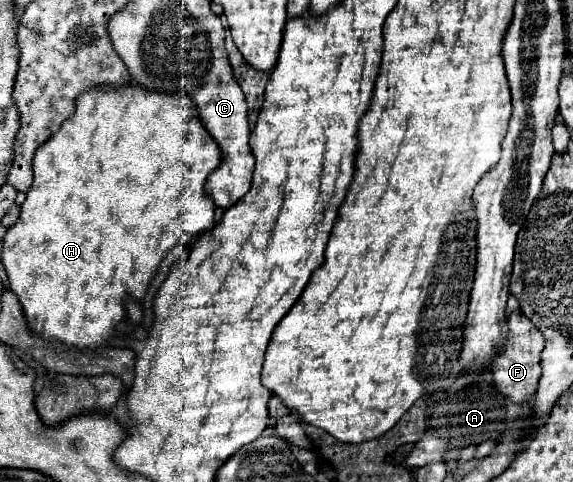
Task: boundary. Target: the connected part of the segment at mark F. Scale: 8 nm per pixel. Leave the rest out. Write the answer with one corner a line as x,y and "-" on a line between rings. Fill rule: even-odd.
519,311
509,315
507,323
509,323
507,345
499,355
495,355
495,359
491,363
493,381
495,381
497,389
505,397
509,397
513,403
525,403
535,395
537,383
539,383
539,377
541,377
539,355
543,351
543,335
541,335
541,331
537,331
537,327
525,315
519,315

